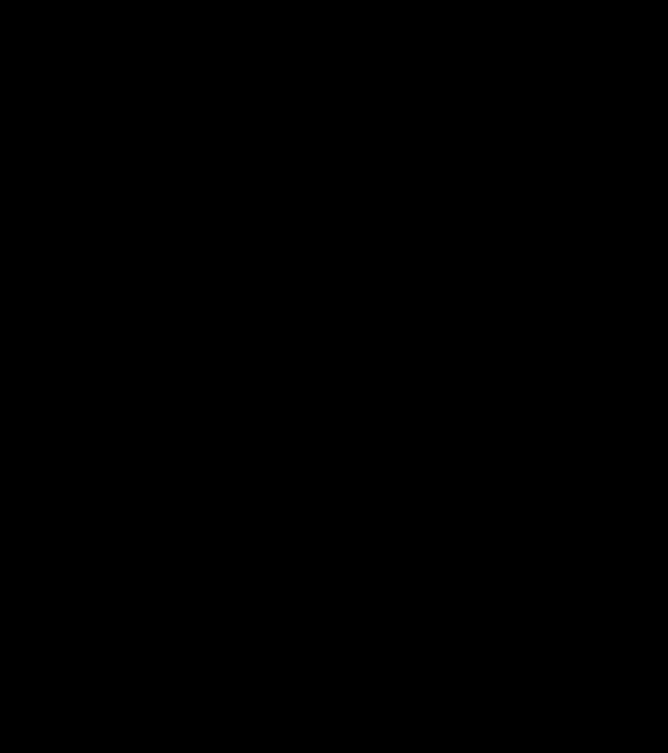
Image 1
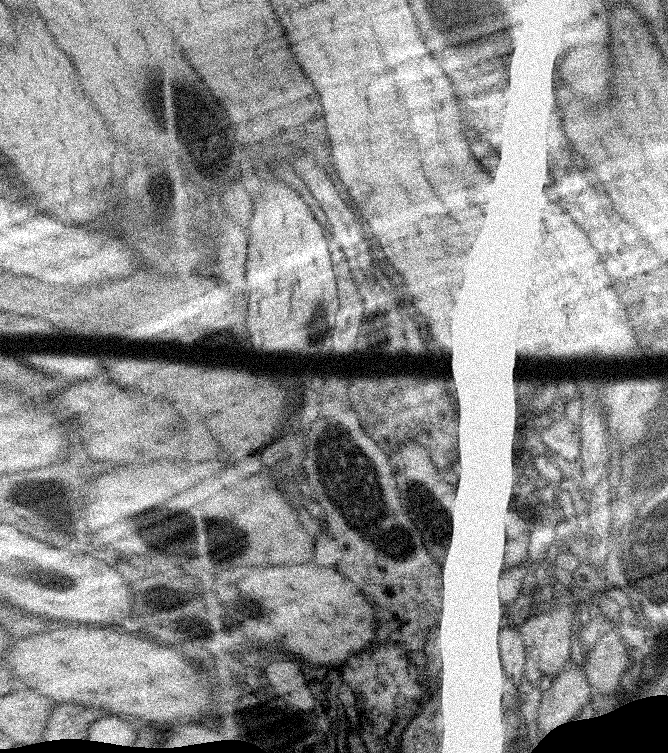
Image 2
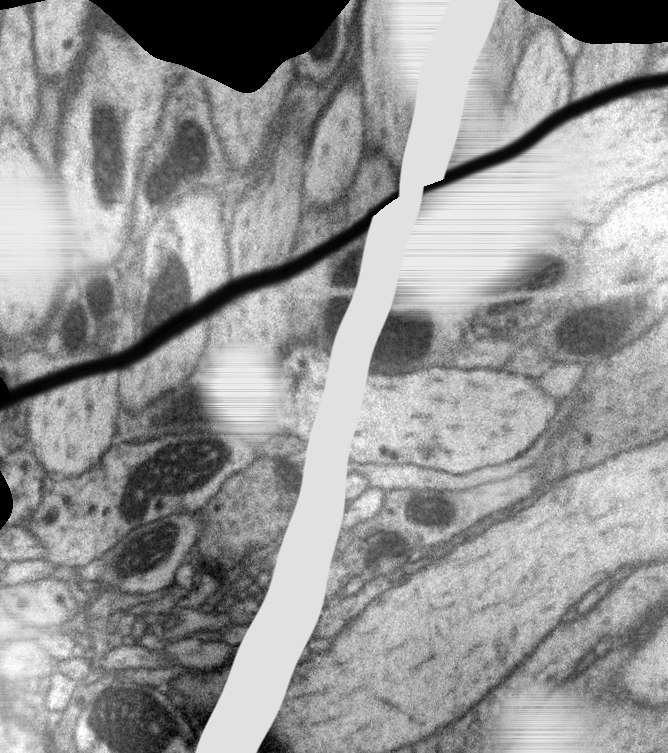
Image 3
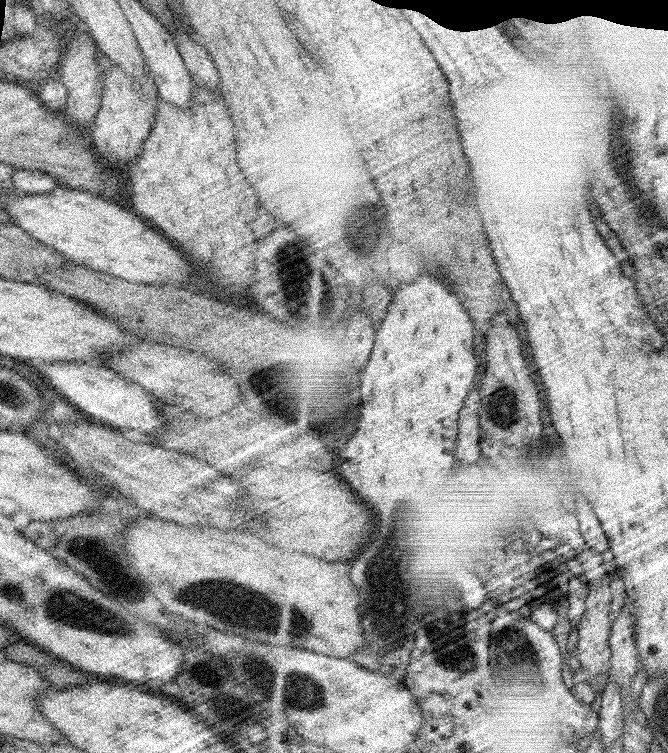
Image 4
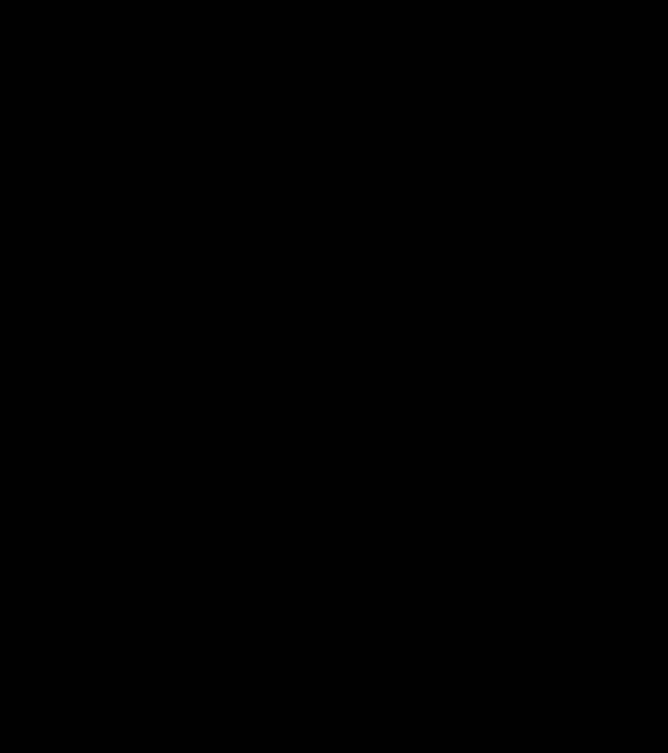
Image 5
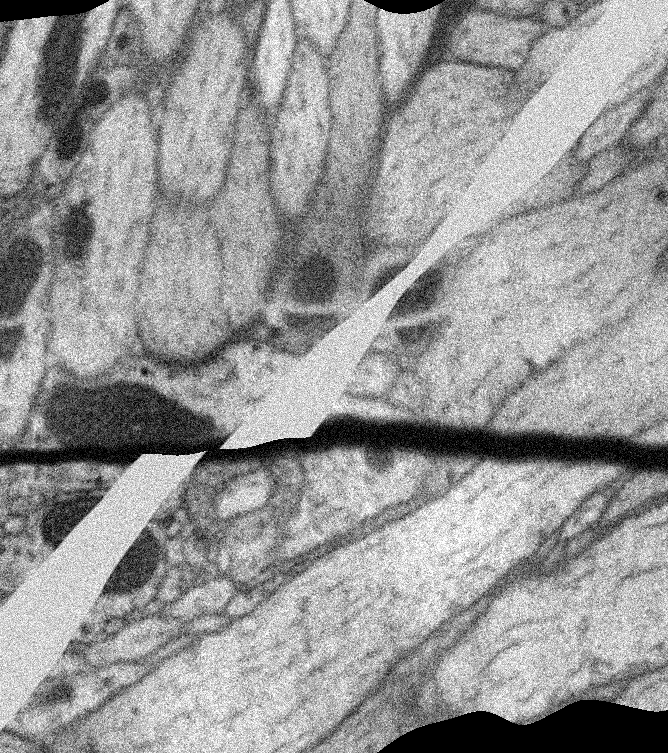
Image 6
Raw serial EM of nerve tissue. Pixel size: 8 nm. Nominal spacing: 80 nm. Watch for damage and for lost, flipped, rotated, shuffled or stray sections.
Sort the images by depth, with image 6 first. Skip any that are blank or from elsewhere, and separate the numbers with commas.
6, 4, 3, 2

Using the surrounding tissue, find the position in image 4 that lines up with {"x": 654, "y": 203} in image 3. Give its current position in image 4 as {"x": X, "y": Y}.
{"x": 252, "y": 126}

